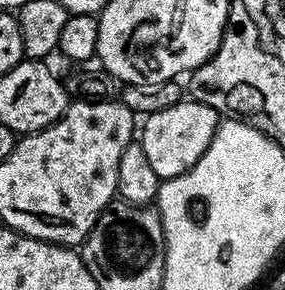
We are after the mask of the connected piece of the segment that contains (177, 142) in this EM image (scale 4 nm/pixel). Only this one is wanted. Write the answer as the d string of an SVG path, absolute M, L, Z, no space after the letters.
M191 100L177 101L175 106L168 106L156 114L147 115L142 122L142 145L154 172L161 180L185 174L190 167L198 164L200 157L206 152L210 140L216 135L217 125L217 110Z

